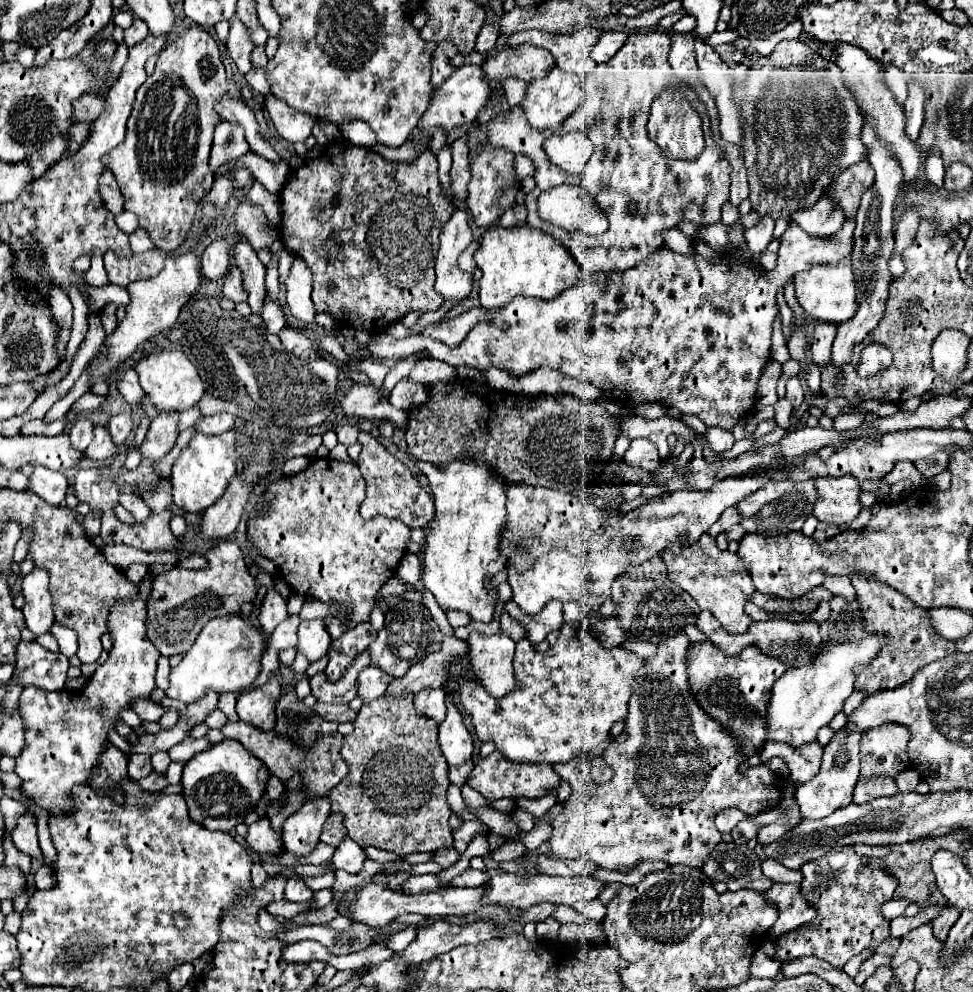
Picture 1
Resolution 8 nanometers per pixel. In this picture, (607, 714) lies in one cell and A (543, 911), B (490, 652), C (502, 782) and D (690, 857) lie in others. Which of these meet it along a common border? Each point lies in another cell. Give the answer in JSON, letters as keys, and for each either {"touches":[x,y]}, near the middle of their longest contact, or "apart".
{"A":"apart","B":{"touches":[484,687]},"C":{"touches":[521,761]},"D":{"touches":[631,689]}}

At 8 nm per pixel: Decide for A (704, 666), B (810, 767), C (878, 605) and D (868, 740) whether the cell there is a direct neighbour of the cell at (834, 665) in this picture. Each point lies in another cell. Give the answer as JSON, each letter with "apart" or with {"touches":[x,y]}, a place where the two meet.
{"A":{"touches":[768,704]},"B":{"touches":[785,743]},"C":{"touches":[869,634]},"D":"apart"}

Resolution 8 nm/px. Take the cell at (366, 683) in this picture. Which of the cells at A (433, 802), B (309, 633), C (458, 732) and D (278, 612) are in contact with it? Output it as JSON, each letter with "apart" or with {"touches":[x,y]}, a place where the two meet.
{"A":{"touches":[374,699]},"B":"apart","C":"apart","D":"apart"}

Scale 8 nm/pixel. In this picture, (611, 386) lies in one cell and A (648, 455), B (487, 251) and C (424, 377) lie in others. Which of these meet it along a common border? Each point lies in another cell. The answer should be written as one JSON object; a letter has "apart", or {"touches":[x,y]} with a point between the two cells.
{"A":"apart","B":{"touches":[539,299]},"C":{"touches":[443,361]}}

